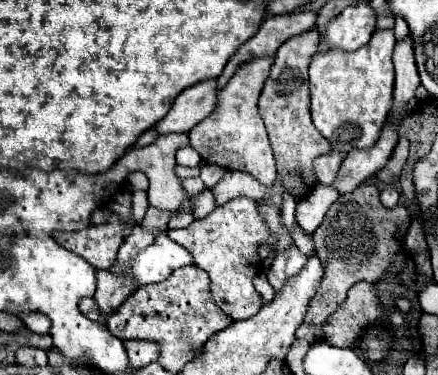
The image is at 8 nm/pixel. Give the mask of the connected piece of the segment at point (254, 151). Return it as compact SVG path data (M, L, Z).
M273 56L257 58L243 64L237 70L237 74L229 80L229 84L223 90L219 90L215 110L189 132L191 148L199 152L203 162L217 164L225 170L251 174L267 186L275 182L275 160L269 146L265 124L257 112L257 100L269 76L271 64L273 64Z

